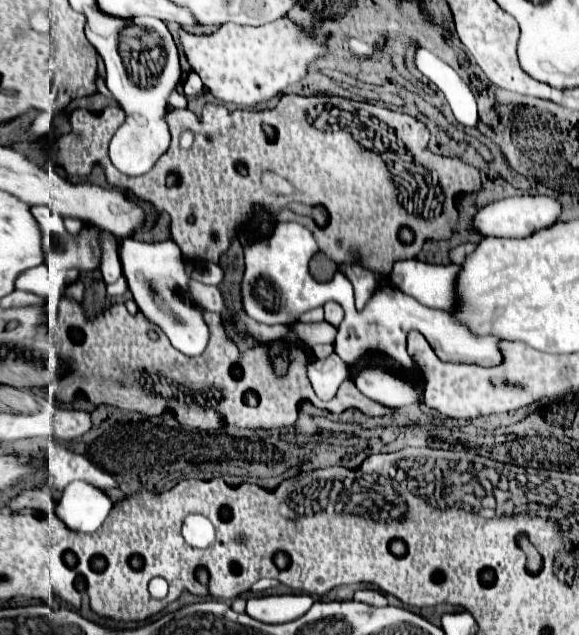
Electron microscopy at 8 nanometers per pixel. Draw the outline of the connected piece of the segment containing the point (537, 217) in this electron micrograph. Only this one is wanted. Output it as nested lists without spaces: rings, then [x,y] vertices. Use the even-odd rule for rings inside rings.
[[[515,196],[497,200],[481,210],[473,218],[473,226],[483,236],[501,236],[501,238],[525,238],[541,228],[553,226],[561,216],[561,202],[551,196]]]

